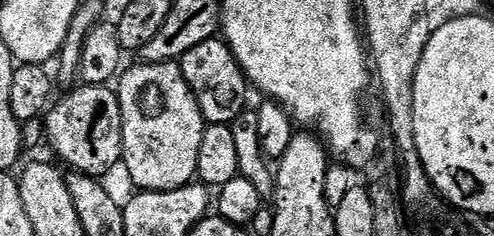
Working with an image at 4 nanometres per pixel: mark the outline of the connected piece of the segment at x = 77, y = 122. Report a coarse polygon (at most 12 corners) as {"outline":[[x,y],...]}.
{"outline":[[79,85],[45,139],[90,177],[119,167],[124,117],[107,85]]}

